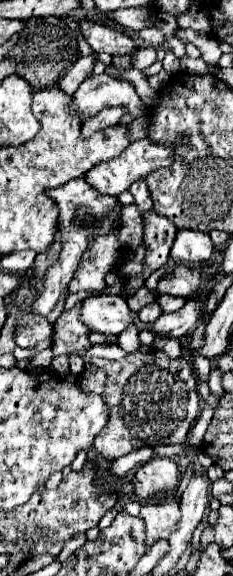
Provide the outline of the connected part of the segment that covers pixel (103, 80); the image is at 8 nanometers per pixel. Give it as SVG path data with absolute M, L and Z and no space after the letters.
M92 74L88 76L78 90L70 96L68 104L74 114L84 122L88 116L96 116L102 108L110 106L124 106L132 116L144 116L146 106L138 98L134 86L126 80L112 78L108 74Z

